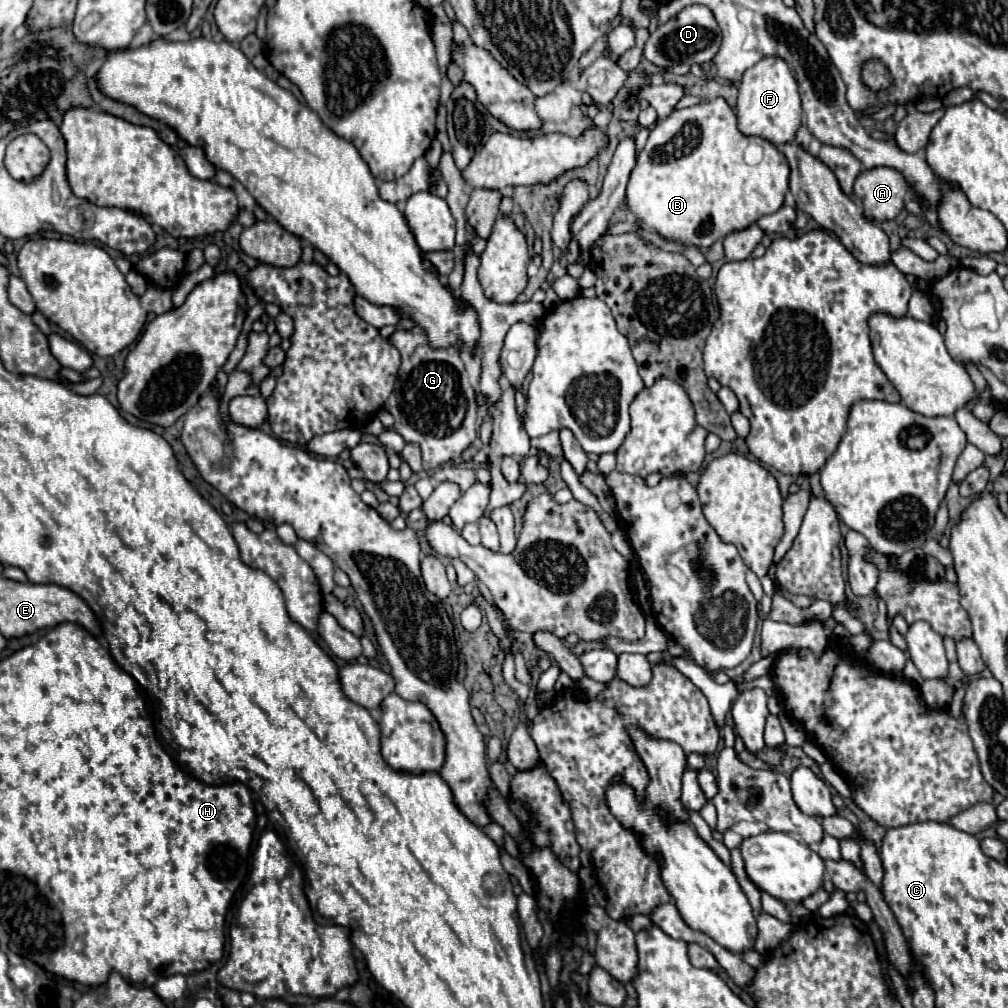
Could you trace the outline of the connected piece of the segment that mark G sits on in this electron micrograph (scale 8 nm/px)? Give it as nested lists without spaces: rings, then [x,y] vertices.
[[[418,329],[394,331],[388,341],[400,351],[402,365],[394,387],[396,403],[386,405],[386,409],[394,417],[394,431],[400,433],[406,443],[420,445],[424,471],[432,471],[448,461],[458,459],[460,453],[478,437],[476,393],[468,381],[468,373],[464,369],[460,353],[452,347],[428,347],[426,335]]]

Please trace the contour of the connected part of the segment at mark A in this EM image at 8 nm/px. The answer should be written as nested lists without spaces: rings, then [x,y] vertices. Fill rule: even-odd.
[[[892,167],[864,169],[854,183],[854,199],[874,221],[894,219],[904,209],[906,191],[904,175]]]

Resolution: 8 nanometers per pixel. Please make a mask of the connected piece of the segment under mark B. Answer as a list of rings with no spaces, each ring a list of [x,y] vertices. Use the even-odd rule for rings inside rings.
[[[716,97],[712,101],[678,109],[650,129],[648,143],[638,155],[636,167],[630,175],[626,197],[630,211],[638,221],[656,229],[662,237],[680,241],[682,245],[710,247],[728,233],[746,229],[760,217],[776,213],[788,193],[788,177],[790,167],[784,153],[764,137],[742,135],[734,109],[726,99]]]

